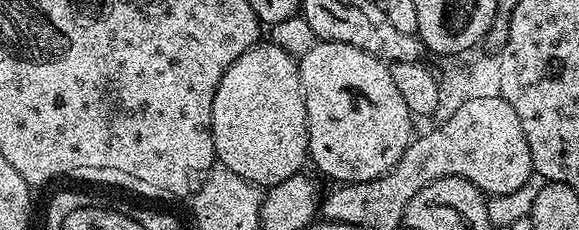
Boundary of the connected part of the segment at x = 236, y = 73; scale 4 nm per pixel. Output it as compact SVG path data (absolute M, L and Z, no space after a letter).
M257 43L256 47L246 50L246 54L242 54L228 67L226 74L222 74L222 82L218 82L218 90L214 94L214 110L212 111L212 133L214 134L214 150L216 151L216 159L221 165L230 170L234 170L234 174L238 174L238 178L246 178L246 182L255 184L261 189L267 190L272 188L278 182L286 182L286 178L301 175L300 168L309 159L308 155L308 119L306 118L306 98L302 90L302 82L300 81L300 66L297 57L291 56L286 49L280 44L264 44Z

